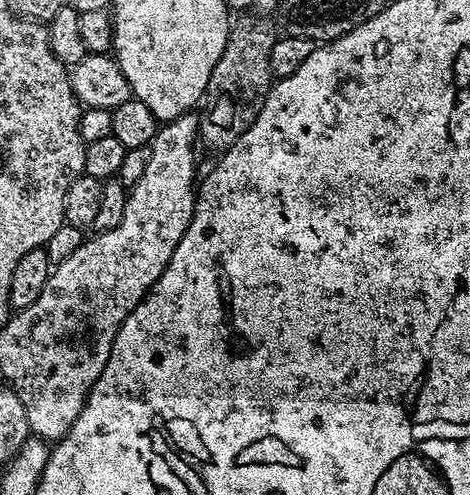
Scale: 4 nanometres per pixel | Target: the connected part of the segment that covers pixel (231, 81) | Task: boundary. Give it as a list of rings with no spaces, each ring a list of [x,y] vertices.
[[[262,22],[251,26],[235,25],[231,29],[224,52],[212,68],[212,76],[206,85],[204,95],[205,114],[198,119],[198,136],[201,145],[210,150],[221,152],[227,150],[260,116],[260,108],[266,99],[266,93],[272,85],[270,73],[270,53],[276,37]]]

